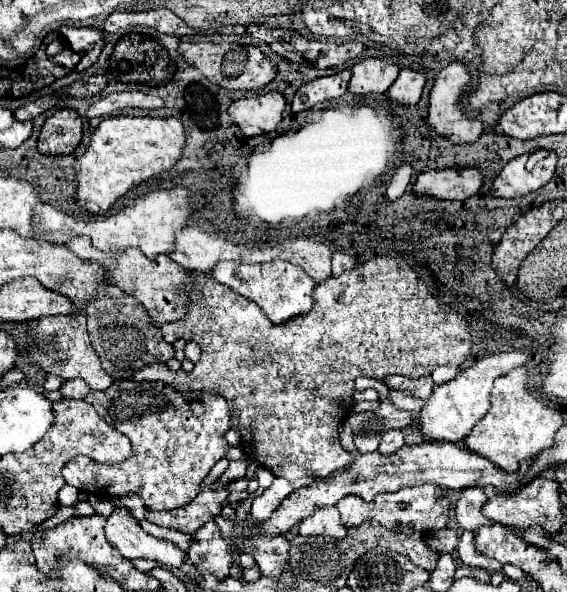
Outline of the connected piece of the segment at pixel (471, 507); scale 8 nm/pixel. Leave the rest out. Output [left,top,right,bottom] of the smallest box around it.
[455,486,489,532]

